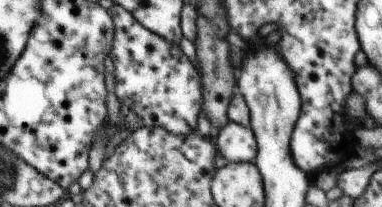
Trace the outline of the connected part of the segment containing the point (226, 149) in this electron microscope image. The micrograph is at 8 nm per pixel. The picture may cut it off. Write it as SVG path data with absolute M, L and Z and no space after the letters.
M229 121L216 139L218 152L230 163L253 162L257 154L256 140L249 126Z

